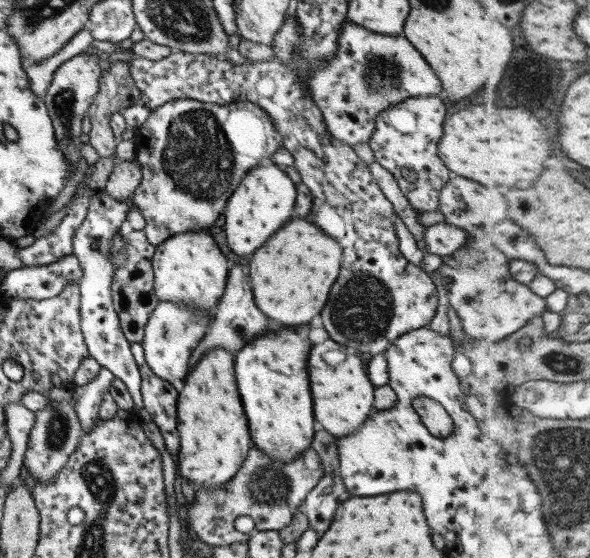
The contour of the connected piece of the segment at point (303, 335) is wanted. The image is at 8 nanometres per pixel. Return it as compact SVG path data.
M309 325L297 327L283 327L275 333L265 333L261 339L249 341L242 345L234 354L233 361L236 386L241 398L241 405L249 425L249 435L253 445L264 451L270 458L288 462L298 458L310 447L313 437L313 409L311 409L311 395L309 395L309 381L307 381L307 353L311 341L307 339Z

